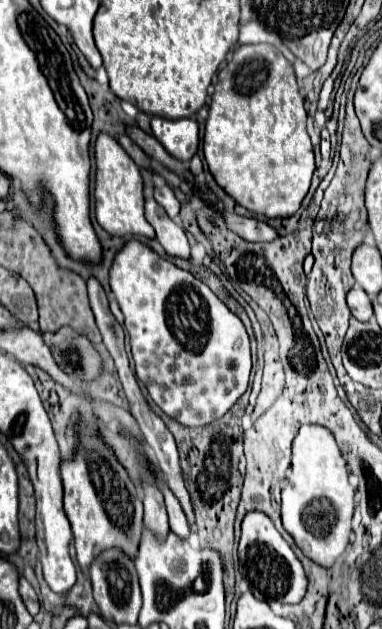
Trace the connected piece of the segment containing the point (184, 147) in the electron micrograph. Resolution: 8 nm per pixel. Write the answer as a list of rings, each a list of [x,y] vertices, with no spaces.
[[[151,119],[153,135],[179,161],[189,161],[199,147],[199,125],[193,119]]]

